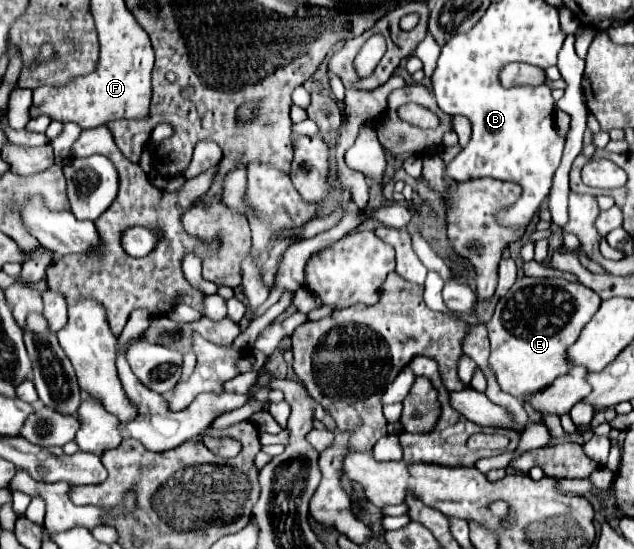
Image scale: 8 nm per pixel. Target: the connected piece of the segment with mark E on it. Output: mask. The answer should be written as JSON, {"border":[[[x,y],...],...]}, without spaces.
{"border":[[[534,277],[518,279],[510,287],[510,291],[504,297],[500,297],[492,319],[486,323],[488,339],[492,345],[488,363],[500,389],[514,397],[524,397],[528,393],[542,391],[544,387],[552,385],[556,377],[564,375],[570,369],[566,359],[566,349],[578,339],[582,327],[598,311],[600,303],[602,299],[592,289],[580,283],[568,283],[564,279],[534,279]]]}

